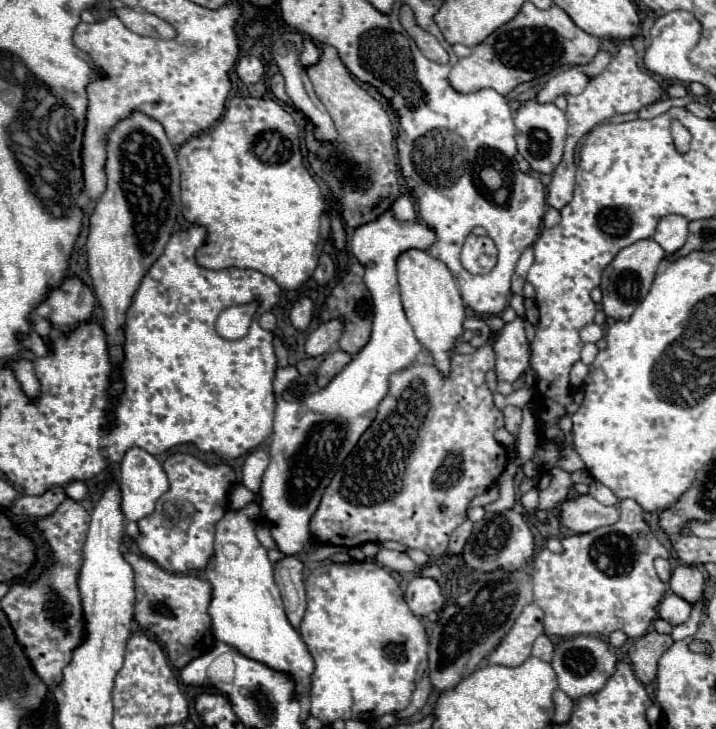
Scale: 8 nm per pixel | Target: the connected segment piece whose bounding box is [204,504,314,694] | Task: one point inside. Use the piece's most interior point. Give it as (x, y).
(246, 609)

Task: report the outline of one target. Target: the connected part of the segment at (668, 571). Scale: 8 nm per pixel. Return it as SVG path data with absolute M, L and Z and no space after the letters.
M658 558L658 560L654 562L654 566L656 566L656 572L658 572L658 578L660 578L662 582L668 582L670 576L672 576L672 566L670 566L670 562L664 560L664 558Z

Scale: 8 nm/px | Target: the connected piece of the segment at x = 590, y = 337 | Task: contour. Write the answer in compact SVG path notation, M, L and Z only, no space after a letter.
M586 324L582 330L580 330L580 338L584 342L598 342L602 338L602 328L596 326L596 324Z

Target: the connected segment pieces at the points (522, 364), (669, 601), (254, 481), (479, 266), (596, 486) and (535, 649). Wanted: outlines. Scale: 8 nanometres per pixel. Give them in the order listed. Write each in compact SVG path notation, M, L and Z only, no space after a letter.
M524 318L508 322L500 338L494 342L496 350L496 376L498 380L514 382L528 368L528 342L524 334Z
M666 596L662 602L660 602L660 608L658 608L658 614L662 620L666 620L668 624L672 626L678 626L682 622L686 622L690 618L690 610L692 606L686 604L680 596Z
M256 448L252 452L248 452L244 456L244 464L242 464L242 482L244 486L248 486L252 492L258 492L260 488L260 478L268 466L270 458L262 448Z
M470 234L462 248L462 266L472 274L486 274L496 266L498 248L490 236Z
M592 482L588 494L594 496L598 502L602 502L602 504L606 504L606 506L616 506L616 504L618 504L618 498L612 494L612 490L606 488L606 486L600 484L600 482Z
M542 634L542 636L536 638L536 642L532 646L532 656L540 658L544 662L552 660L552 656L554 656L554 644L552 644L552 640L546 634Z

